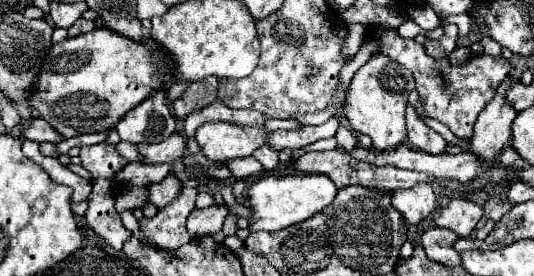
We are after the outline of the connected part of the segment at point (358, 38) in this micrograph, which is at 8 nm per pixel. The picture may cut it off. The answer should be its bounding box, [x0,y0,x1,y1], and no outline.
[343,25,367,57]

